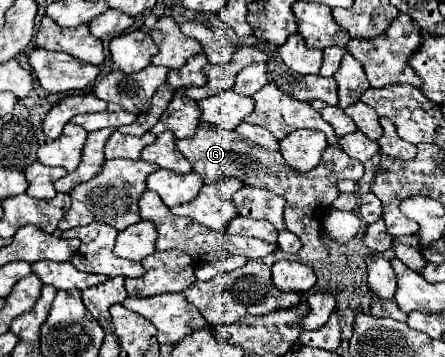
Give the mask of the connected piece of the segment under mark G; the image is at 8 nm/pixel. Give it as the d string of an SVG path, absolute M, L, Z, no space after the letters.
M200 125L196 135L190 139L178 139L176 147L180 153L188 157L194 171L202 175L204 183L214 183L226 177L238 177L248 187L260 187L278 193L286 199L286 227L298 235L302 241L302 249L298 251L298 259L302 263L322 261L328 255L328 245L322 237L322 219L328 205L340 195L336 181L338 179L362 179L364 167L360 161L352 161L342 149L328 147L322 155L322 161L308 173L300 173L292 169L280 151L268 151L260 145L252 145L252 141L240 137L236 131L228 129L212 129Z

